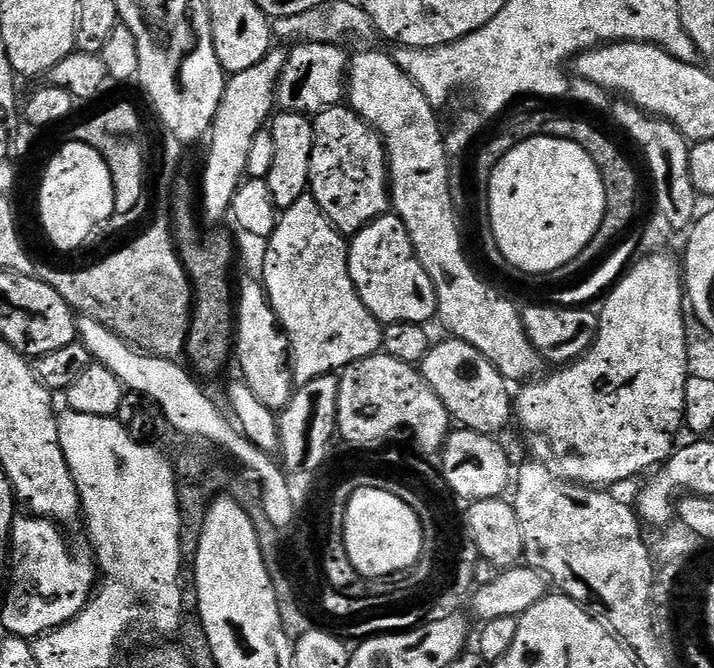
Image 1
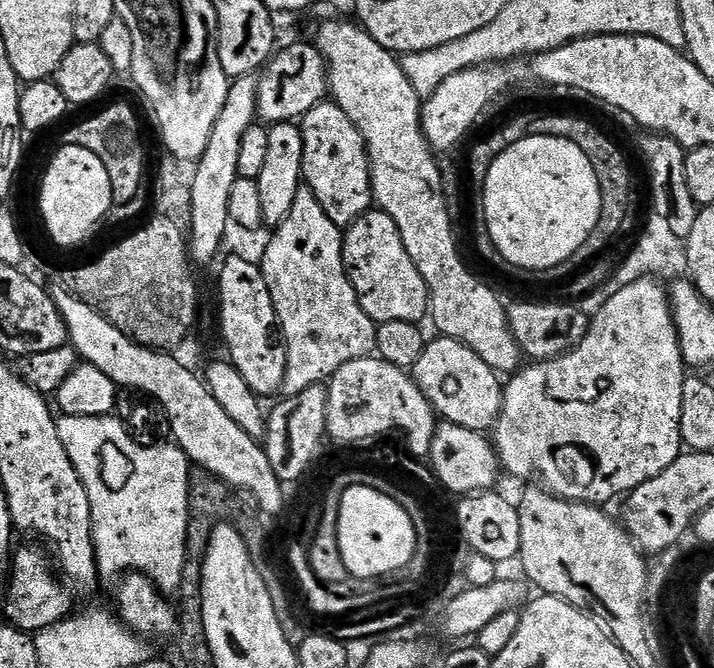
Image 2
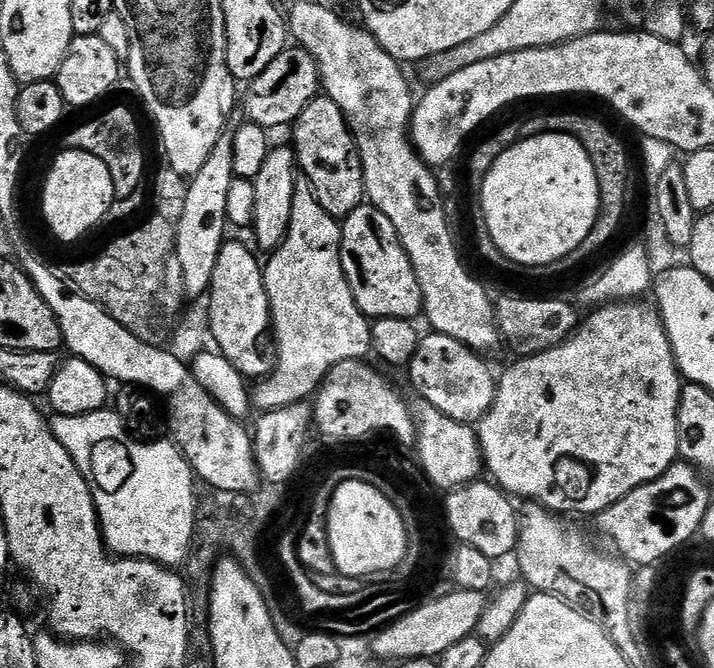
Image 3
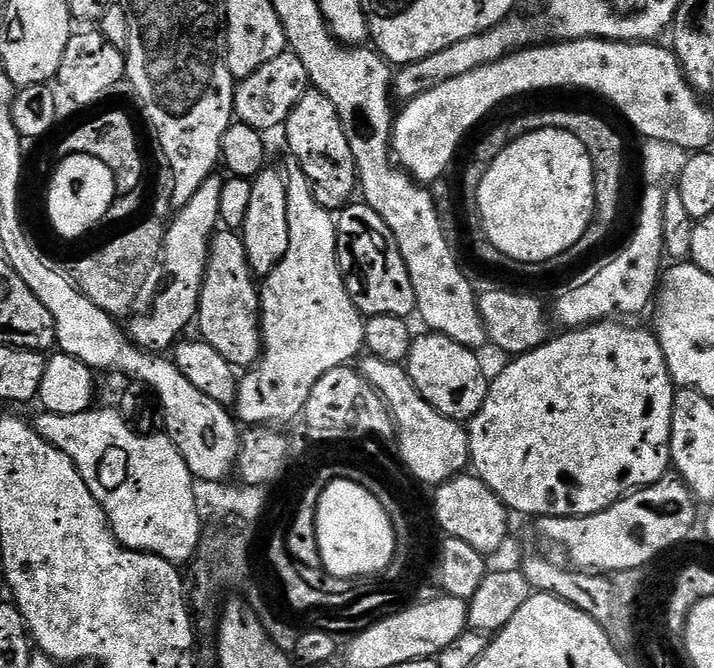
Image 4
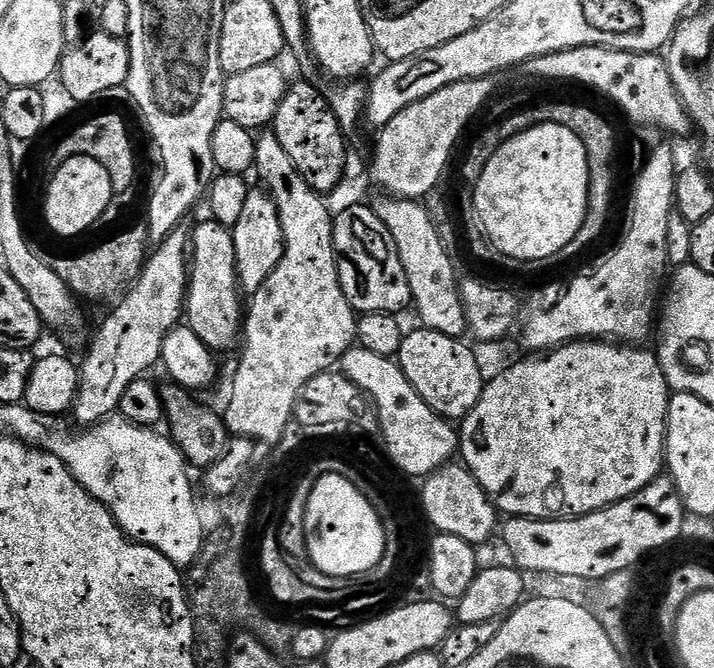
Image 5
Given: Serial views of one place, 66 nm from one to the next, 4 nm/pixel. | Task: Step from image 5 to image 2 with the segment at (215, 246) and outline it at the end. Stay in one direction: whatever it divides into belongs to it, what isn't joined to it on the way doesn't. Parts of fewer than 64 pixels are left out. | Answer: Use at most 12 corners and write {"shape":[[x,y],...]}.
{"shape":[[254,259],[220,268],[231,364],[260,398],[284,387],[288,349]]}

